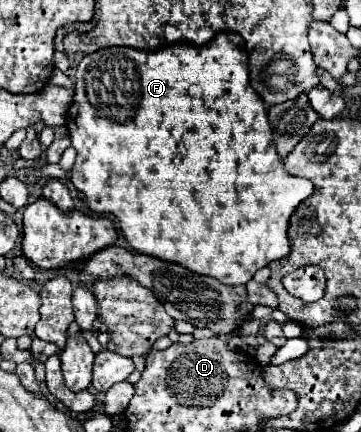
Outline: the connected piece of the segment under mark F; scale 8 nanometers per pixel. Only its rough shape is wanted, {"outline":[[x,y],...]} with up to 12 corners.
{"outline":[[240,36],[76,68],[74,188],[228,286],[314,192]]}

